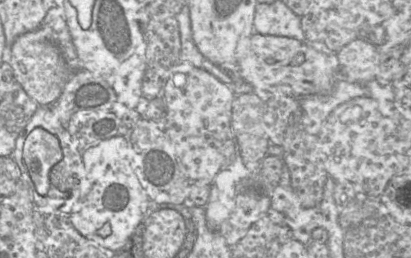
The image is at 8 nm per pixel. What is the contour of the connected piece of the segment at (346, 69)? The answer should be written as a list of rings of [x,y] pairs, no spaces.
[[[355,39],[336,53],[342,78],[368,84],[378,74],[378,48],[364,39]]]

